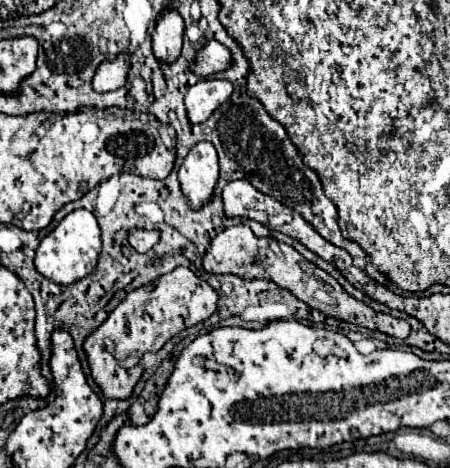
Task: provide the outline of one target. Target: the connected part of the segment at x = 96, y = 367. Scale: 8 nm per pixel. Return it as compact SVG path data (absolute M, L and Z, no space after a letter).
M177 267L143 285L119 303L119 307L107 317L107 321L95 329L83 343L91 377L109 399L127 399L141 377L141 369L125 369L121 363L127 357L141 357L143 351L159 351L179 331L193 327L209 319L217 309L217 291L191 269Z

